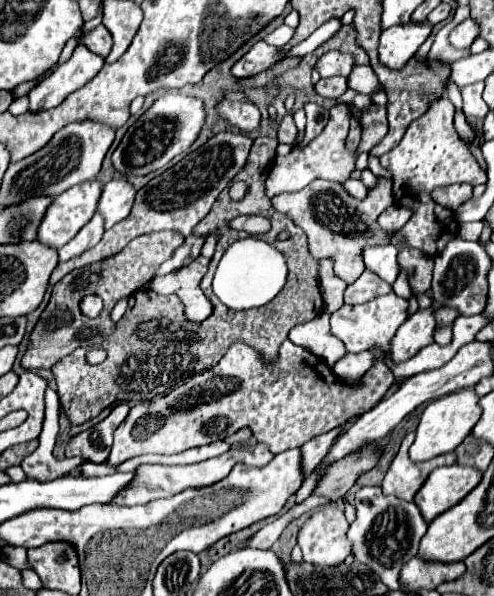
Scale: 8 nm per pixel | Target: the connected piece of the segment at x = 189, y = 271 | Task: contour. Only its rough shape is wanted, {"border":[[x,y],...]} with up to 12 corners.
{"border":[[208,258],[152,282],[156,294],[178,294],[188,320],[202,322],[212,302],[200,290]]}

